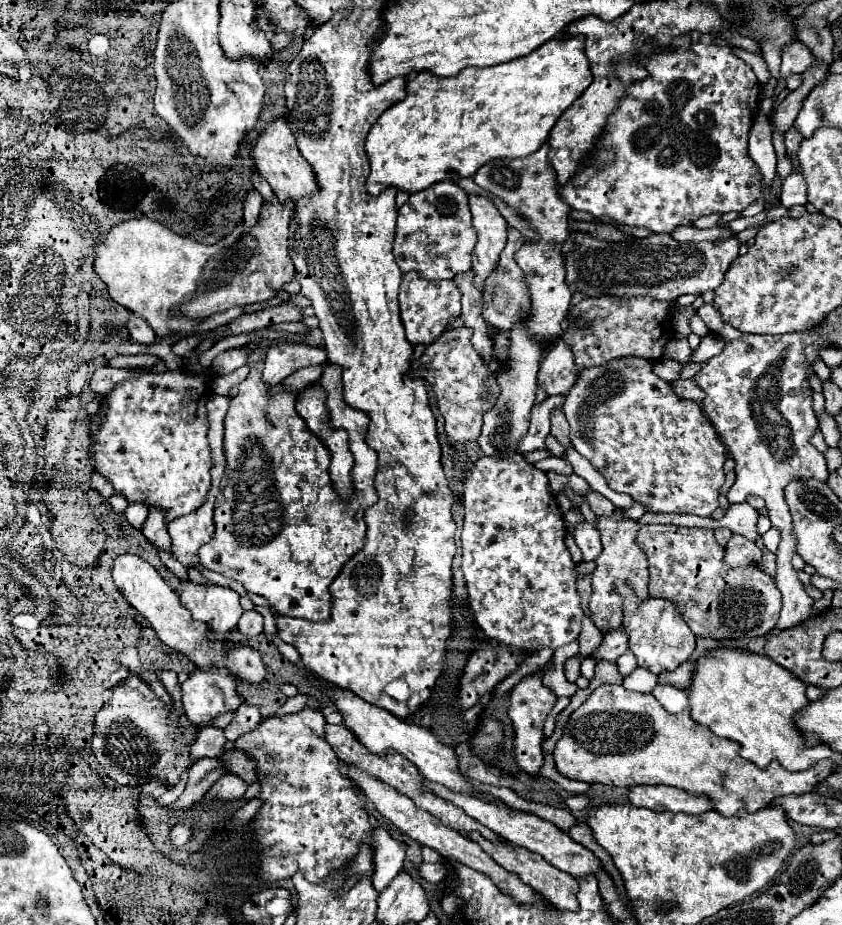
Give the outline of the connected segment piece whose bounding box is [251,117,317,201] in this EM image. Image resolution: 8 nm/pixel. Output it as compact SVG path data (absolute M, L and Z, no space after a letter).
M277 117L271 123L267 123L263 133L253 141L251 157L255 161L255 167L257 167L259 175L263 179L267 179L267 183L271 185L271 189L275 191L279 201L285 201L285 199L297 201L301 197L307 197L307 195L315 193L317 183L313 179L313 169L309 169L309 163L301 157L301 153L295 145L295 137L289 131L285 119Z

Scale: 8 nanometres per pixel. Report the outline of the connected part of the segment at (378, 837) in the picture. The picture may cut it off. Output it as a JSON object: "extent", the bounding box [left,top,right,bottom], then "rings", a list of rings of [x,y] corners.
{"extent":[371,827,405,891],"rings":[[[377,827],[373,833],[377,853],[375,853],[375,873],[371,877],[371,883],[375,891],[383,891],[385,885],[393,881],[393,877],[403,869],[405,851],[403,847],[389,837],[389,833],[383,827]]]}

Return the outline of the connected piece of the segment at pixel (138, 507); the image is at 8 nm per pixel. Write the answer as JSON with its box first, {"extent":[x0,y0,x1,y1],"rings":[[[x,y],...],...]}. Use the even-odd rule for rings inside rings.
{"extent":[125,503,147,529],"rings":[[[133,503],[133,505],[129,505],[127,511],[125,511],[125,517],[127,517],[127,521],[131,523],[131,527],[141,529],[143,523],[145,523],[145,519],[147,519],[147,505],[143,505],[143,503]]]}

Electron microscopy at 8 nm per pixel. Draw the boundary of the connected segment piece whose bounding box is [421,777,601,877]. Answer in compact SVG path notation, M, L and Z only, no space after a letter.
M425 777L421 779L423 785L435 793L437 797L445 799L445 801L451 801L453 805L461 807L471 819L475 819L477 823L485 825L487 829L491 829L493 833L497 833L499 837L519 845L519 847L525 847L529 849L531 853L537 853L541 855L547 863L551 863L553 867L573 875L573 877L579 877L579 875L585 875L585 873L591 873L593 875L593 869L597 869L597 865L601 865L601 861L589 851L585 849L583 845L575 843L567 833L563 833L559 827L555 827L553 823L545 821L545 819L539 819L535 815L529 815L529 813L523 813L523 811L511 811L507 807L499 807L491 801L487 801L485 797L479 797L479 795L471 795L471 793L457 793L453 789L447 789L443 787L441 783L433 783L433 781L427 781Z

